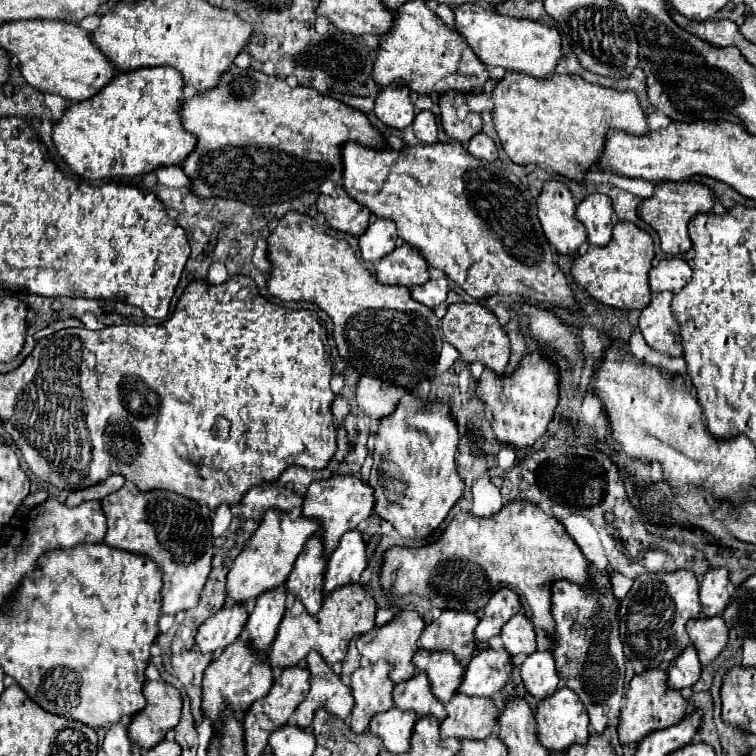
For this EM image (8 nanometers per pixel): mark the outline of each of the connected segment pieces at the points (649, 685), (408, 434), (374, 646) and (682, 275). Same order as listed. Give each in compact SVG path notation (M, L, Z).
M648 669L642 675L634 675L630 681L630 687L626 691L626 703L620 711L620 723L618 723L618 737L620 743L638 743L656 729L666 729L670 725L680 723L686 717L688 701L680 695L680 691L666 685L666 673L658 669Z
M404 391L404 397L396 405L394 413L378 421L378 431L374 435L374 451L372 451L374 465L370 475L370 485L374 489L376 501L374 513L390 521L402 537L418 539L432 533L464 493L464 483L454 463L456 447L458 447L458 425L450 413L450 407L440 401L422 401L410 391Z
M410 605L410 607L402 609L396 615L396 619L392 619L390 623L382 625L382 627L374 627L372 631L360 635L358 641L356 641L356 647L358 647L360 655L364 655L370 663L376 663L378 659L384 659L386 663L390 663L392 665L390 679L394 683L400 683L400 681L406 681L406 679L410 679L414 675L412 655L418 651L418 639L420 639L422 631L424 631L424 621L418 615L418 611Z
M664 259L650 269L652 293L678 293L692 279L692 269L684 259Z

